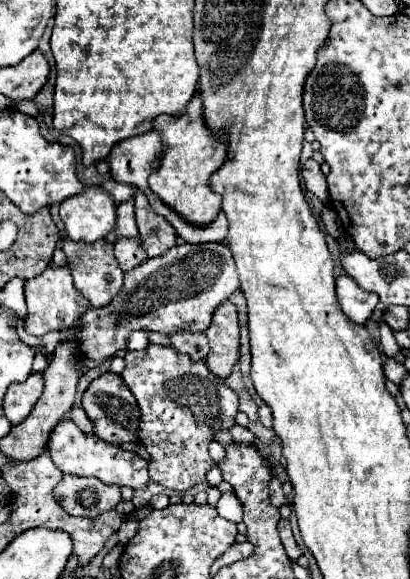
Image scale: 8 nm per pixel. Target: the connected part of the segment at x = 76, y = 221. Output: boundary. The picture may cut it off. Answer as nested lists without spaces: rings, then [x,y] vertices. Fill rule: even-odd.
[[[89,185],[79,195],[65,199],[59,215],[65,223],[69,239],[95,243],[115,229],[117,205],[113,197],[99,185]]]

